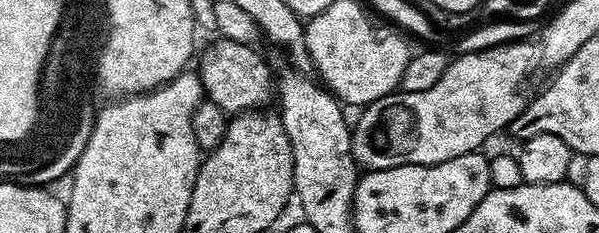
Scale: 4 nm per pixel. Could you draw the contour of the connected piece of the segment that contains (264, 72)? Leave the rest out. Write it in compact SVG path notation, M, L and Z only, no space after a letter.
M222 37L199 59L197 70L203 83L204 96L222 111L242 113L267 105L273 99L273 71L250 43L238 43Z

